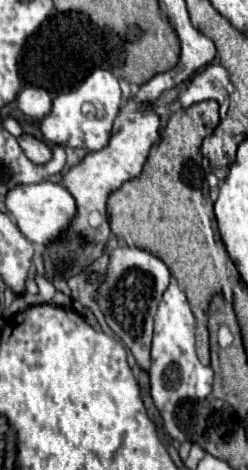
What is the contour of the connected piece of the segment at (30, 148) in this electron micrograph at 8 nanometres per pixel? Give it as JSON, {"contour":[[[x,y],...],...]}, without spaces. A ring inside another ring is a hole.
{"contour":[[[22,135],[22,137],[18,139],[18,143],[20,143],[22,151],[26,153],[26,157],[28,157],[32,163],[36,163],[36,165],[44,165],[46,161],[52,159],[52,151],[48,149],[48,145],[44,145],[42,141],[38,141],[38,139],[32,137],[32,135]]]}

